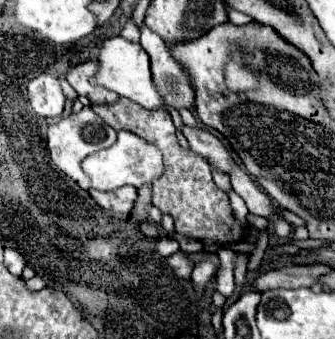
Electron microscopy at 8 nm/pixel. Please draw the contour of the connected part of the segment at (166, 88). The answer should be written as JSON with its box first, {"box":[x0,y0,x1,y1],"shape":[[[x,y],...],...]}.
{"box":[139,23,193,109],"shape":[[[143,23],[140,32],[139,43],[151,57],[153,81],[155,81],[159,93],[171,107],[191,109],[193,107],[193,89],[191,89],[189,79],[183,73],[181,65],[171,57],[163,39],[155,31],[151,31],[145,23]]]}

